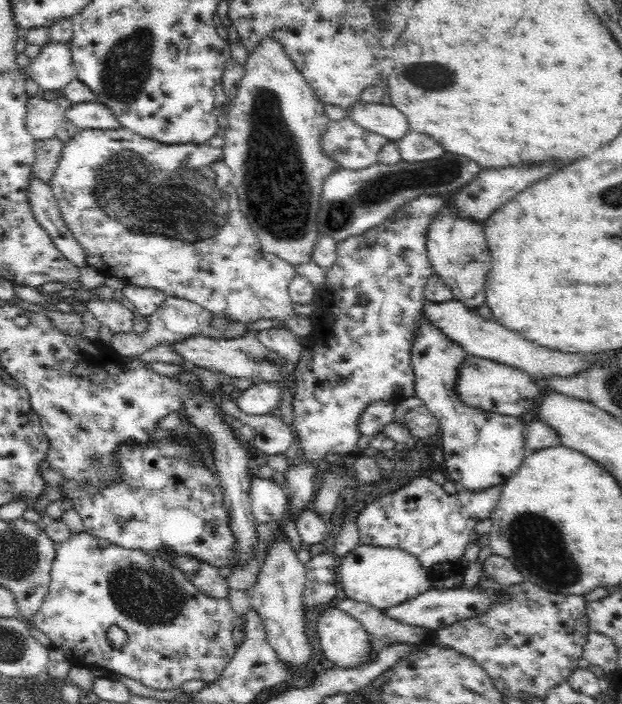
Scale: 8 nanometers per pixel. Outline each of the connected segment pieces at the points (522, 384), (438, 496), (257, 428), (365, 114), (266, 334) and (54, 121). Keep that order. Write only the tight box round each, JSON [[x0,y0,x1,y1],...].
[[456,356,543,418],[357,477,504,574],[218,385,292,455],[348,101,409,142],[258,327,304,365],[25,98,65,140]]

